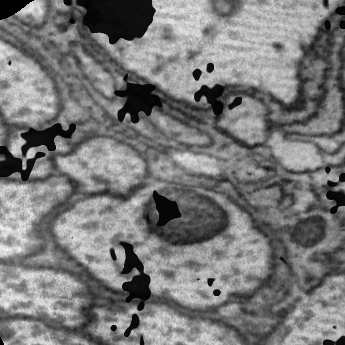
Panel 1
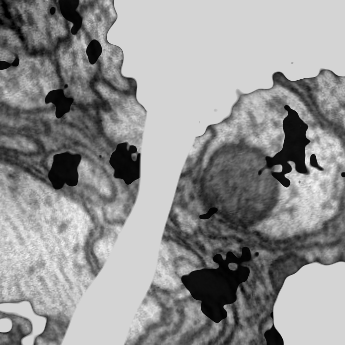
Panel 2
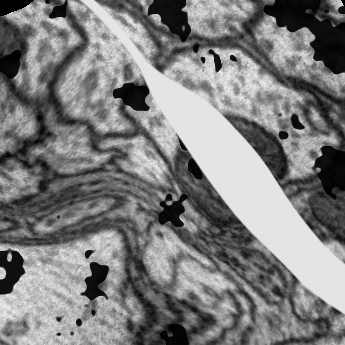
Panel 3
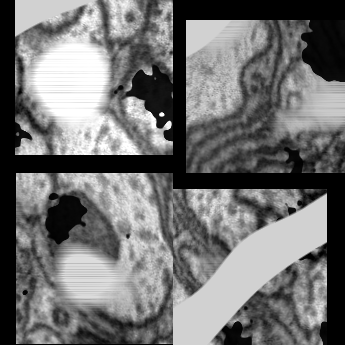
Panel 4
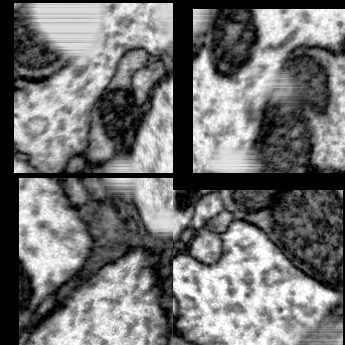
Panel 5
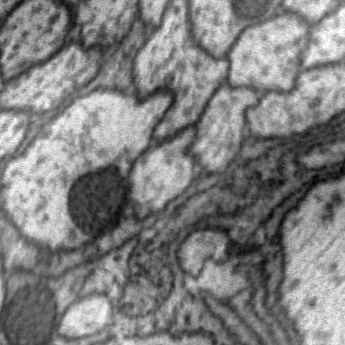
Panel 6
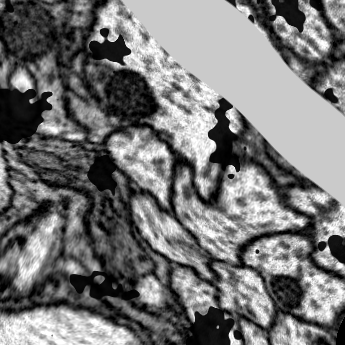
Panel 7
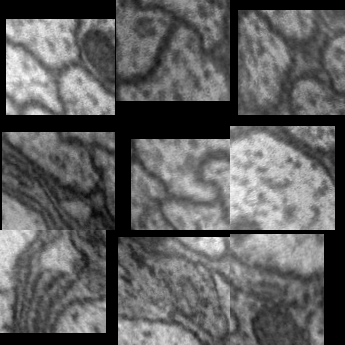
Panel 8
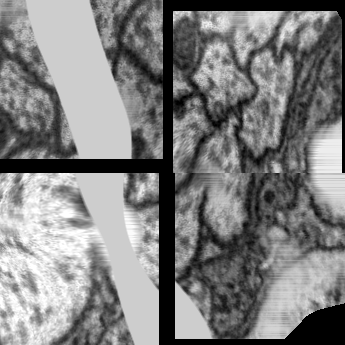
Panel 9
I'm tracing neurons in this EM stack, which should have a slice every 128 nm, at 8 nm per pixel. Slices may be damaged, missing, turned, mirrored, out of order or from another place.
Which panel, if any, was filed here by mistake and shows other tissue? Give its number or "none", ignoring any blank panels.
5

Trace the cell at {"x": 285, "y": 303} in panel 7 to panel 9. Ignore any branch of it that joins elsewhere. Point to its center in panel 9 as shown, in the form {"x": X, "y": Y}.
{"x": 154, "y": 35}

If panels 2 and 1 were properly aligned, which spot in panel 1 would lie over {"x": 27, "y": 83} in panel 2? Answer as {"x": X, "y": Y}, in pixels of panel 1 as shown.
{"x": 37, "y": 93}

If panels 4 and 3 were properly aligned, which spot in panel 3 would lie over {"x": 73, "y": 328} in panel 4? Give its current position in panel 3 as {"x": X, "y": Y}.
{"x": 321, "y": 216}

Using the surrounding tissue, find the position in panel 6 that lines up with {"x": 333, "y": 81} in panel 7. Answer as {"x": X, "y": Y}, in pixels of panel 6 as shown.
{"x": 97, "y": 56}

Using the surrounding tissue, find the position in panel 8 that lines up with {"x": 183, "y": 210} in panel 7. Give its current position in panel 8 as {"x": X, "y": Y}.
{"x": 170, "y": 169}

